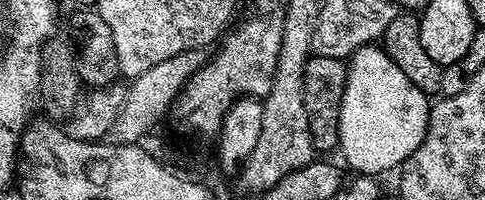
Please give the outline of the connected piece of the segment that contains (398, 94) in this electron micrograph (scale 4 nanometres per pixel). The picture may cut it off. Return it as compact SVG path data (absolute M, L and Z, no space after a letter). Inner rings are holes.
M382 45L362 46L347 62L345 92L339 105L338 153L343 153L344 160L363 176L380 176L386 170L394 171L402 167L404 160L417 152L421 140L425 140L431 108L428 95L423 94L421 88L417 88L417 84L413 84L413 80L401 72L401 68L397 68L393 60L389 60Z

